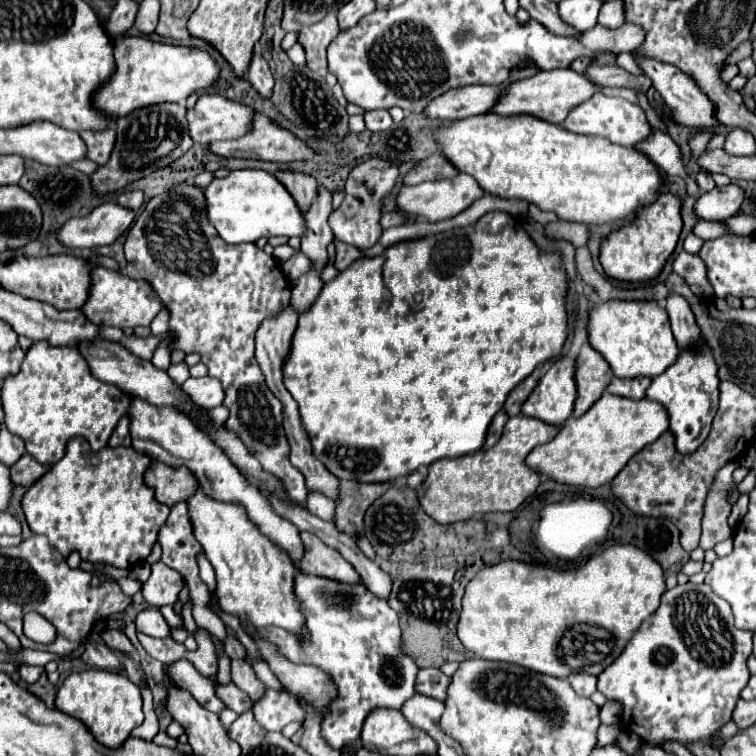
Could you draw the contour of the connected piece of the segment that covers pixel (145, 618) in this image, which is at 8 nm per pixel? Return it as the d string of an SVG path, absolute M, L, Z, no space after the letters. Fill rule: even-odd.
M147 609L141 611L137 615L137 631L147 633L151 637L169 637L171 635L171 627L167 625L165 617L161 615L159 609Z

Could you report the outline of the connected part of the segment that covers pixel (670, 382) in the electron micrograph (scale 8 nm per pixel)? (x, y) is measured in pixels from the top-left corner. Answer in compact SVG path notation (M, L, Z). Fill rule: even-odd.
M705 345L699 351L681 351L677 363L667 367L665 373L653 377L647 399L661 403L669 413L669 431L675 435L675 447L679 453L689 455L693 453L709 435L711 421L717 413L717 399L719 399L719 377L717 365L709 347Z

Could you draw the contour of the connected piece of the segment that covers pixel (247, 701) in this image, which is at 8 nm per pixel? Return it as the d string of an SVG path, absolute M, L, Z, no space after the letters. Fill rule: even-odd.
M229 683L227 687L217 685L217 695L219 695L221 701L223 701L229 709L233 709L237 715L243 715L245 711L253 709L253 705L255 705L255 701L253 701L247 693L243 693L241 689L237 689L233 683Z

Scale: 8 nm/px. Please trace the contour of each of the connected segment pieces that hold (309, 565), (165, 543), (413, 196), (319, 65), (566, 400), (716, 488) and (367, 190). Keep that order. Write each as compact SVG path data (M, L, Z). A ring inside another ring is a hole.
M301 531L301 539L305 543L305 555L299 563L299 569L307 575L323 575L325 579L337 579L339 583L361 583L357 571L353 571L351 563L333 547L321 543L313 533Z
M177 503L171 507L171 515L159 531L159 543L163 547L161 561L181 573L191 591L193 603L205 605L209 601L209 589L199 577L197 555L201 553L201 545L195 543L187 503Z
M459 173L453 179L439 179L439 181L427 181L427 183L419 183L419 185L411 185L411 187L401 187L397 205L407 215L421 215L421 217L427 217L429 223L437 223L437 221L445 221L445 219L459 215L461 211L465 211L473 201L477 201L483 195L485 193L481 191L479 183L471 175Z
M329 13L323 21L303 27L299 31L299 43L307 51L307 67L319 73L321 77L329 73L327 47L337 37L337 33L339 33L339 23L337 23L335 13Z
M559 359L539 379L539 385L531 391L529 399L521 405L521 413L543 423L561 427L573 413L575 381L573 359Z
M727 461L723 469L717 473L717 479L709 491L707 503L705 503L705 517L703 517L703 535L701 535L701 547L713 549L715 543L731 537L731 527L727 525L727 517L731 513L731 505L727 503L727 491L735 487L731 473L739 467L739 461Z
M371 157L365 163L359 163L357 167L353 167L349 173L349 179L345 183L345 199L329 217L329 225L335 233L335 237L339 241L349 243L359 249L373 247L383 233L383 227L379 223L383 199L393 191L399 177L401 177L399 167L395 163L389 163L387 159L381 159L381 157Z

